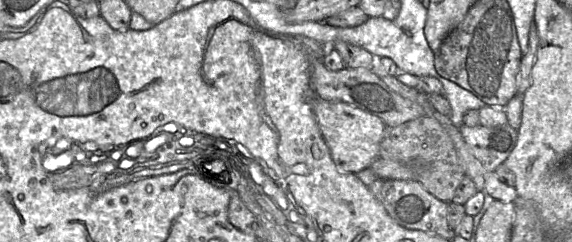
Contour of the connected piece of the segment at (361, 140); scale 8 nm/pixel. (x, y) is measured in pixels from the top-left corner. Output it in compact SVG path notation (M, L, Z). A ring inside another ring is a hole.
M317 98L314 114L318 130L331 154L335 166L344 173L356 175L379 157L380 144L385 134L383 121L375 115L344 102L330 102Z

